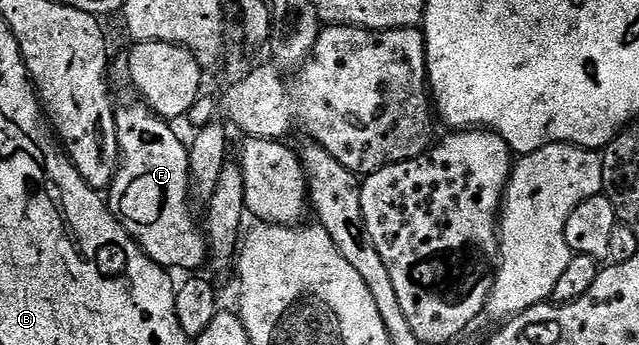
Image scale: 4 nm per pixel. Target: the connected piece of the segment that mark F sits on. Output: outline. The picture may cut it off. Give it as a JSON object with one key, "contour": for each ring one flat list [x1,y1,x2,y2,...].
{"contour":[[138,104,139,106,123,106,118,107,115,110,115,139,118,142,119,149,119,160,117,163,118,169,116,169,115,176,111,180,111,184,109,189,105,194,105,201,107,204,108,210,110,210,111,214,114,218,119,221,121,224,121,228,123,231,127,233,128,236,135,243,138,244,140,250,143,253,149,255,151,259,153,259,156,264,161,267,166,268,168,271,176,272,175,270,187,270,183,272,195,272,199,265,203,262,203,254,205,255,205,234,202,229,199,230,195,227,195,218,191,215,191,206,187,203,187,197,192,197,193,194,193,184,191,181,191,169,189,168,189,156,187,155,189,146,186,141,182,142,181,139,175,135,175,130,170,121,166,118,161,118,159,115,154,114,151,111,151,107,146,104]]}

